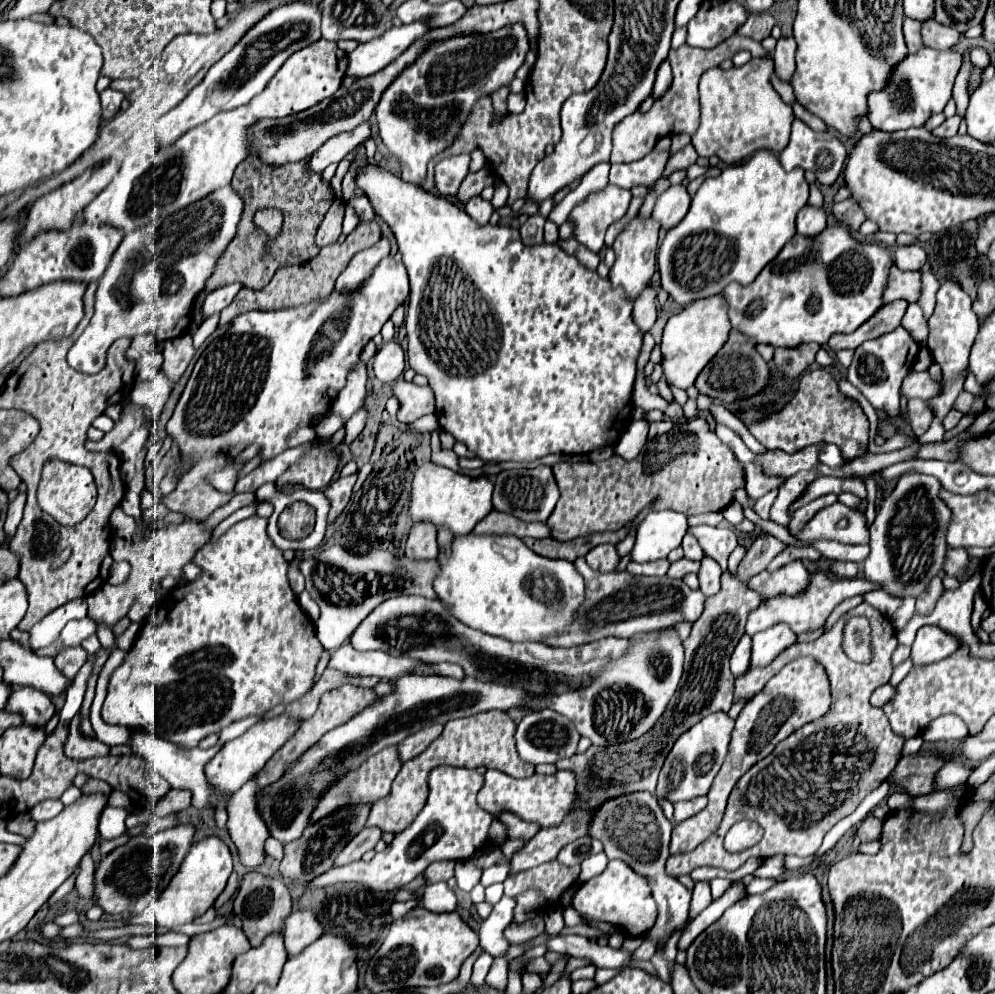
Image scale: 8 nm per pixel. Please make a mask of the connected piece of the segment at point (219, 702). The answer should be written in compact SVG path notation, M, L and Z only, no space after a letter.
M254 515L250 519L244 519L244 521L236 523L234 527L230 527L226 531L226 535L222 535L214 543L208 543L206 547L202 547L194 555L194 563L198 567L202 567L202 577L196 579L196 581L178 585L176 589L172 589L170 597L164 597L160 601L160 613L150 615L150 621L144 623L144 627L140 631L140 637L136 639L136 643L128 651L128 657L112 673L110 685L108 685L108 695L106 695L106 701L104 701L104 707L102 707L102 719L106 723L122 725L122 727L128 727L128 729L140 727L144 731L160 733L164 739L168 739L170 743L176 743L180 747L196 747L206 735L220 733L230 723L236 723L236 721L246 719L250 715L262 715L276 705L288 705L288 703L300 699L302 695L306 695L314 687L316 665L320 661L320 655L324 653L324 647L320 647L320 641L316 639L312 621L308 619L308 615L300 609L300 605L296 601L296 593L292 591L290 581L288 581L290 563L284 559L282 551L266 535L266 523L268 521L264 517L258 517L258 515Z

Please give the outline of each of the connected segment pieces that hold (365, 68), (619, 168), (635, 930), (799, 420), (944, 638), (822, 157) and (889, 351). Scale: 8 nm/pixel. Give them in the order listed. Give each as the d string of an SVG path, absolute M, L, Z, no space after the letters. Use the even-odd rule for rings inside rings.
M418 19L416 23L392 27L382 37L376 37L368 43L360 43L348 55L346 75L366 77L366 75L372 75L372 73L384 69L398 55L402 55L416 39L422 39L430 29L432 27L430 27L428 19Z
M652 151L644 159L636 163L626 163L626 165L612 165L610 169L610 183L632 189L636 185L652 187L654 181L662 175L664 163L668 159L668 151Z
M610 861L608 867L592 877L590 881L586 881L580 891L576 893L574 901L572 901L572 907L584 915L586 919L592 919L592 921L606 921L606 923L612 923L612 925L618 925L624 930L626 935L631 937L642 937L644 933L654 925L656 921L656 903L652 899L652 893L650 893L650 887L646 883L646 879L642 875L636 875L624 861ZM632 889L636 889L636 893L644 893L646 895L646 907L644 911L636 911L636 913L642 913L642 915L632 915L634 911L630 909L632 905L628 903L628 895L632 893Z
M824 369L802 375L802 381L794 393L794 403L788 403L788 409L778 411L774 417L776 423L758 423L748 427L750 433L766 449L782 449L786 453L794 453L802 447L826 441L838 445L844 457L854 459L862 455L862 449L868 445L868 419L862 407L842 395L836 381Z
M934 625L920 627L916 641L912 645L912 665L924 667L924 665L942 661L944 657L952 655L956 649L958 649L956 639L944 633L940 627L934 627Z
M794 119L792 123L792 135L790 135L790 143L784 147L784 151L780 151L780 163L786 171L792 171L794 167L804 167L816 173L816 177L822 173L822 181L824 185L832 185L836 181L836 177L842 171L842 165L846 161L846 147L832 135L832 133L818 133L812 131L802 119Z
M900 325L888 335L880 335L868 343L862 343L854 351L854 359L848 367L848 381L860 389L860 393L874 405L874 409L882 409L888 417L896 417L900 411L900 383L904 375L912 369L914 361L918 359L920 345L912 339L912 335Z

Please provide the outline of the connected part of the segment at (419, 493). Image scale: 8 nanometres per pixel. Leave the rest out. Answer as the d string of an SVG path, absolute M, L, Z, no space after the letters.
M424 463L414 473L408 515L414 523L432 523L438 529L450 529L452 535L468 535L492 511L492 489L494 485L486 477L472 479L452 469Z

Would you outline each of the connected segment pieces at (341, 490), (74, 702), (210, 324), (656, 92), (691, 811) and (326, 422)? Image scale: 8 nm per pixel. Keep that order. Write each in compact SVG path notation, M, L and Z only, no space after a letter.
M352 473L348 477L340 477L340 479L336 479L332 485L328 485L324 489L326 497L332 503L332 511L328 515L328 523L332 523L342 513L342 509L346 507L348 499L350 499L350 493L352 493L352 487L356 483L356 477L358 477L358 473Z
M88 659L84 663L84 667L78 671L78 675L74 677L72 687L66 693L66 703L64 703L62 711L60 711L60 723L70 721L80 711L80 705L82 705L84 693L86 693L86 685L88 685L88 679L90 679L92 671L94 671L94 661Z
M220 314L213 315L206 319L200 327L192 334L193 345L196 349L216 330L219 323Z
M664 59L656 71L656 83L654 83L654 89L652 89L652 95L658 99L664 95L664 91L670 87L672 83L672 71L670 71L670 63L668 59Z
M700 797L700 799L690 799L688 803L674 803L674 821L684 821L692 815L696 815L700 809L704 809L708 803L706 797Z
M331 414L315 426L318 438L329 438L344 425L341 417Z

